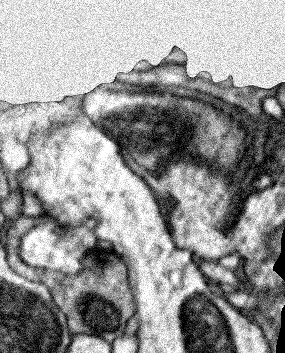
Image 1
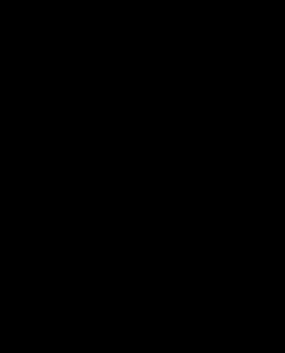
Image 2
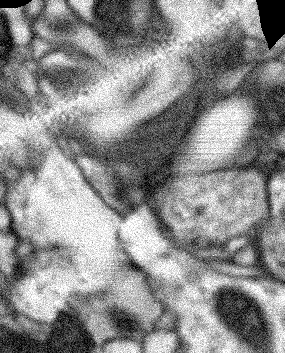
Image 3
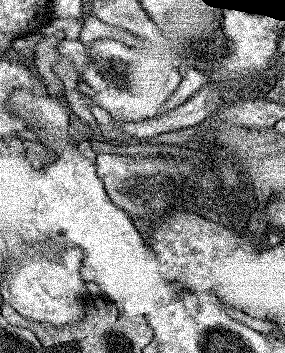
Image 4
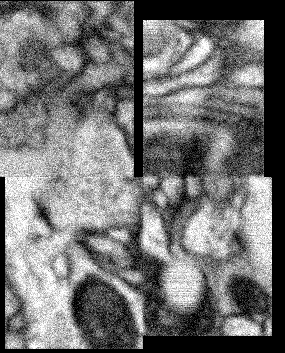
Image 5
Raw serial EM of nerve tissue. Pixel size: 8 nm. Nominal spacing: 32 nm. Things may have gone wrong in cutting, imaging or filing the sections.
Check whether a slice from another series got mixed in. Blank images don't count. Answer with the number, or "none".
none

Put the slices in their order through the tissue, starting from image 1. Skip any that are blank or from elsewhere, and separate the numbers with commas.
1, 5, 4, 3

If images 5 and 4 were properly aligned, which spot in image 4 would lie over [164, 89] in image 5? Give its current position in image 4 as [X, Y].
[152, 129]

